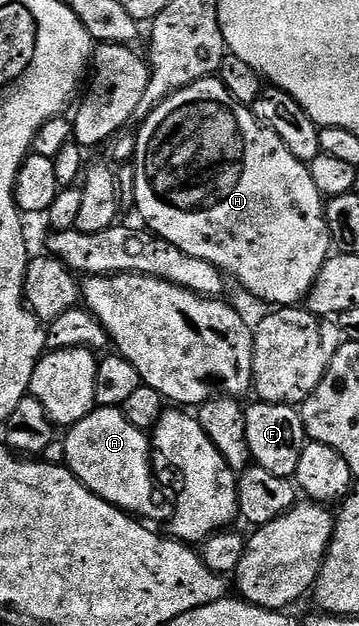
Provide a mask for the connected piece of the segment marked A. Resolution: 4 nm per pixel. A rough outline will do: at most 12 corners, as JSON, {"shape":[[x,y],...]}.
{"shape":[[121,407],[69,425],[64,464],[135,517],[158,508],[151,437]]}

